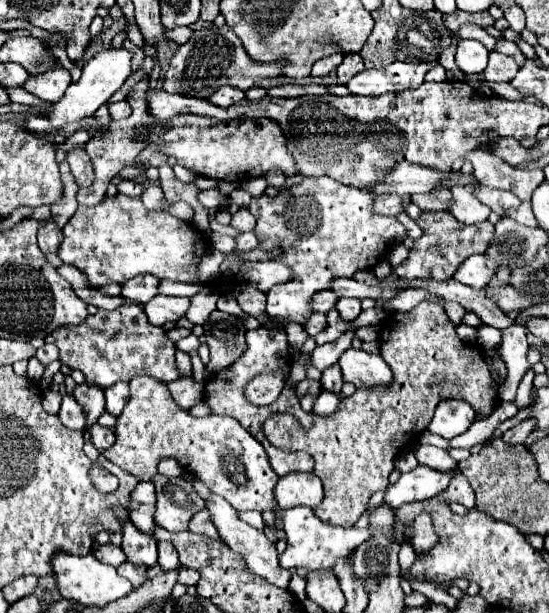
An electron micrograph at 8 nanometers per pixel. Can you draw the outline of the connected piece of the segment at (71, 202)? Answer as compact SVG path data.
M66 160L60 164L60 174L62 174L62 180L64 180L64 194L62 200L53 206L51 217L58 227L63 229L77 210L78 204L76 201L76 194L79 187L75 183L69 164Z

